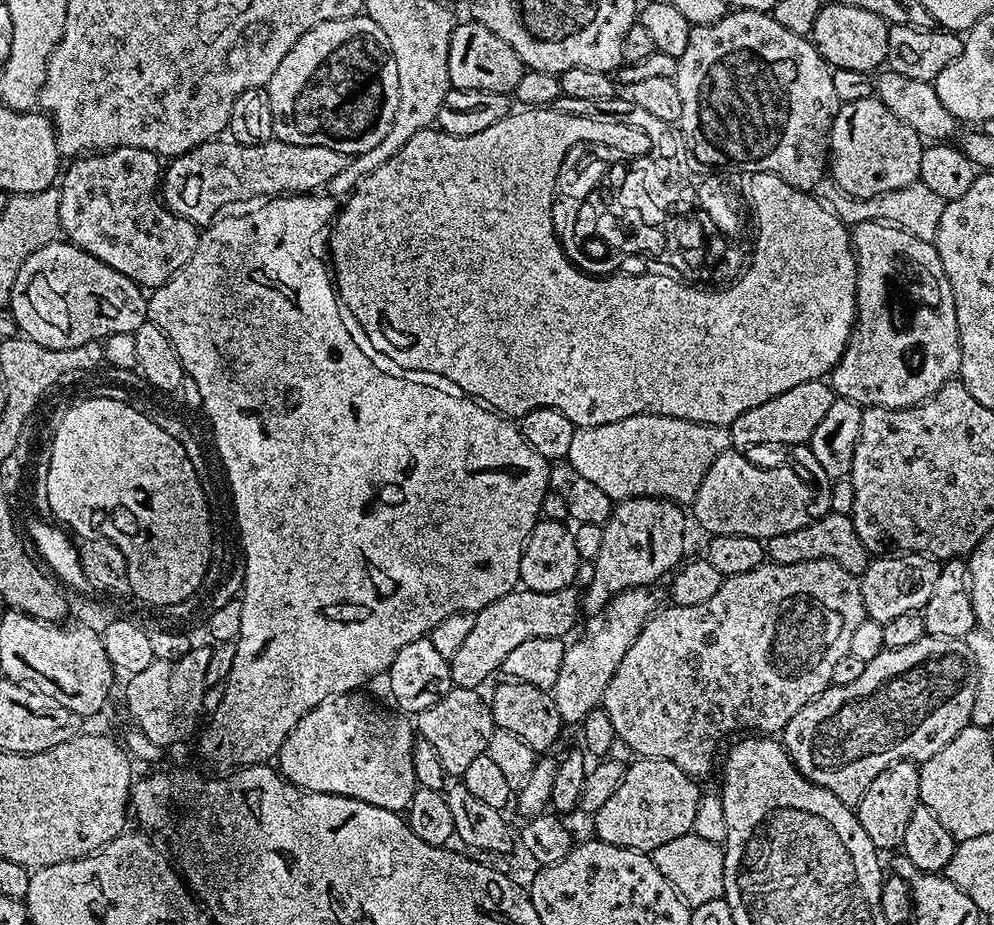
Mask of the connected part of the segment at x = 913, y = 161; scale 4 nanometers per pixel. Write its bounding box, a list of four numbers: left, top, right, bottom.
[830,98,925,198]

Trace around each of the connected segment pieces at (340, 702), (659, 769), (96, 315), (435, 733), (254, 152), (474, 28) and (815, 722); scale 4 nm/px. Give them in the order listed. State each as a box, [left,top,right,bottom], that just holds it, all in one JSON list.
[[278,690,418,813],[594,758,702,854],[10,242,148,350],[414,687,494,778],[162,138,350,226],[450,22,526,93],[782,636,978,806]]

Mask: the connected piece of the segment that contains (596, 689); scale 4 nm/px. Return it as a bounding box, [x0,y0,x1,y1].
[550,587,657,725]

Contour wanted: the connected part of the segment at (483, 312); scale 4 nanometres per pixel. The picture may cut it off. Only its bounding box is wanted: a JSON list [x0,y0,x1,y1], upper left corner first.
[331,106,856,428]

